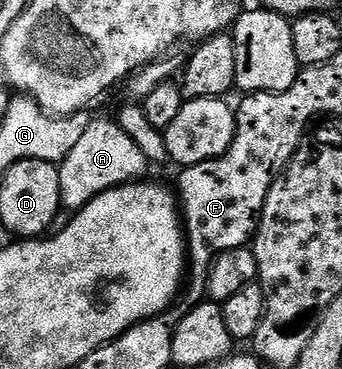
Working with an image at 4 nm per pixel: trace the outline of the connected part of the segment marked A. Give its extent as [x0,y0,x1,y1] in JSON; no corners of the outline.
[59,120,150,211]

